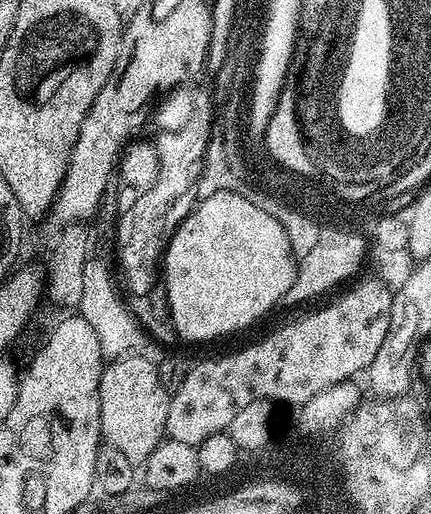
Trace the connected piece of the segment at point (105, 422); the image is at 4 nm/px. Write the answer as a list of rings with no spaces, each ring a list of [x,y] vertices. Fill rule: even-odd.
[[[133,353],[107,364],[100,378],[100,434],[103,442],[114,445],[130,457],[134,465],[143,465],[166,438],[166,417],[170,393],[160,380],[160,368],[144,353]]]

